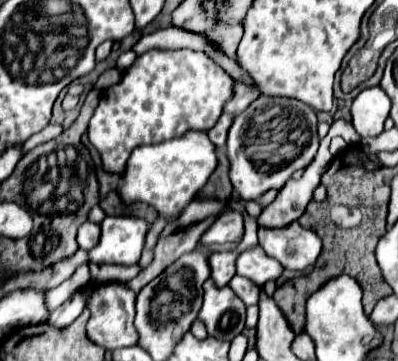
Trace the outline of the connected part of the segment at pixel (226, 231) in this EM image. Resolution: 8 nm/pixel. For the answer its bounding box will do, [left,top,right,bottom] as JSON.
[199,210,243,246]

